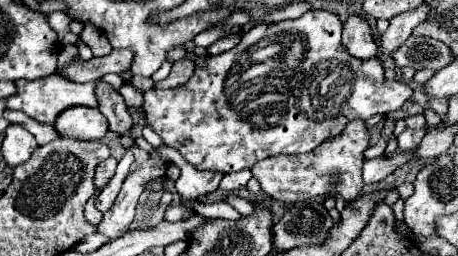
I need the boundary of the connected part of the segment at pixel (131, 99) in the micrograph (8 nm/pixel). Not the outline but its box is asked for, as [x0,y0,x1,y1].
[118,83,144,109]

